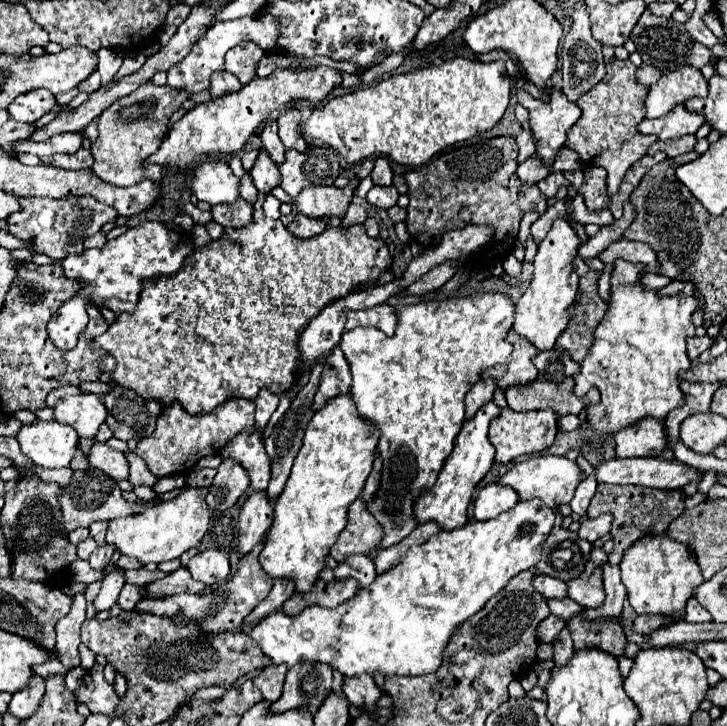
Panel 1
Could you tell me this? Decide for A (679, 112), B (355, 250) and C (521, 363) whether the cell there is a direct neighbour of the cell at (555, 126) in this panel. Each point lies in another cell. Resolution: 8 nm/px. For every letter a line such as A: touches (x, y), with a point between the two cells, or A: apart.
A: apart
B: apart
C: apart

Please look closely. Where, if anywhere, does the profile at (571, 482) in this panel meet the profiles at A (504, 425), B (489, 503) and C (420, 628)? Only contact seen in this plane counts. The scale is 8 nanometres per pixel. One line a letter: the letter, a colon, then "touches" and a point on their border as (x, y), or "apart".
A: touches (527, 455)
B: touches (509, 487)
C: touches (541, 501)

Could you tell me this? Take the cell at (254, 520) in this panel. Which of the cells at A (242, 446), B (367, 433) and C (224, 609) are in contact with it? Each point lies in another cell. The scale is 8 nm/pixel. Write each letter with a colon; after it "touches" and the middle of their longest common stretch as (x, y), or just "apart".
A: touches (257, 490)
B: touches (271, 522)
C: touches (251, 548)

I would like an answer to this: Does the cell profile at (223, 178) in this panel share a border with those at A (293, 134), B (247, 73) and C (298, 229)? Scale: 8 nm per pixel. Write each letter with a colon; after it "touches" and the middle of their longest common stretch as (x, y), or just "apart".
A: apart
B: apart
C: apart

